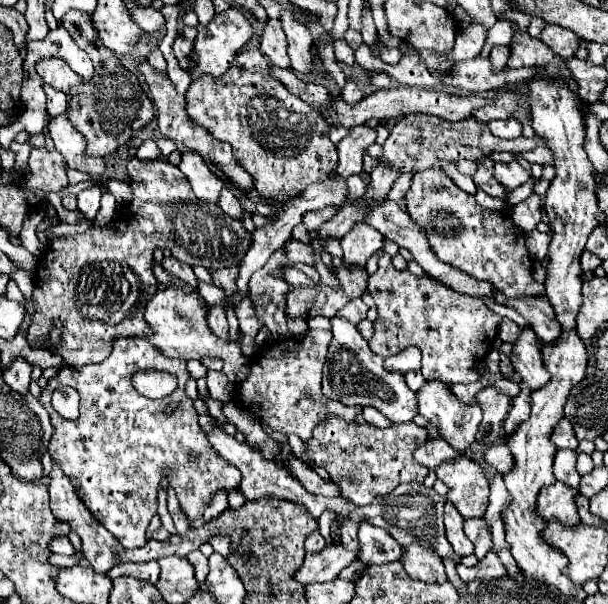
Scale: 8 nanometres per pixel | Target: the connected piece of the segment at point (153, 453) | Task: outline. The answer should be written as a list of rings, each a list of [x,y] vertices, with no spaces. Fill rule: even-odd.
[[[123,337],[115,339],[111,355],[99,364],[85,365],[80,369],[59,369],[58,375],[49,381],[49,385],[41,393],[41,405],[51,415],[53,425],[53,437],[49,443],[49,453],[53,461],[63,469],[63,473],[71,479],[71,483],[77,487],[81,499],[85,501],[87,509],[95,515],[95,519],[105,525],[107,531],[111,531],[119,543],[125,549],[143,547],[147,543],[147,527],[151,517],[157,511],[157,487],[163,479],[163,467],[169,467],[169,483],[177,491],[181,509],[189,519],[199,519],[209,505],[211,497],[217,489],[237,489],[241,483],[241,473],[237,467],[229,465],[223,457],[217,455],[217,451],[209,445],[205,433],[201,431],[197,423],[197,411],[193,407],[193,401],[185,395],[185,383],[189,379],[187,363],[181,359],[167,359],[161,355],[159,349],[155,349],[147,339],[139,337]],[[139,369],[161,369],[177,377],[177,389],[165,397],[151,401],[143,395],[139,395],[131,385],[131,375]],[[59,386],[71,386],[81,395],[81,415],[75,421],[63,419],[53,407],[51,407],[51,393]],[[169,401],[179,401],[181,407],[173,415],[165,415],[163,407]]]

